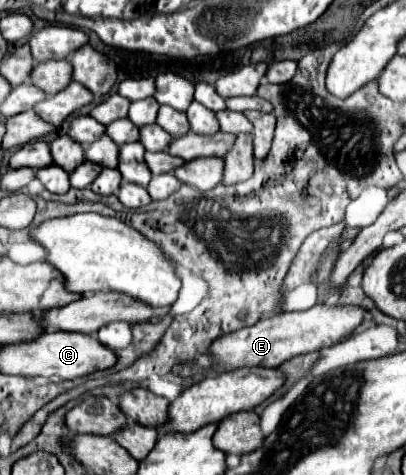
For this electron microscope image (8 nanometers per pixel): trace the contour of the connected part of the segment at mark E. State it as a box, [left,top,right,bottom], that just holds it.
[211,303,367,371]

